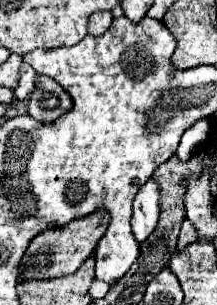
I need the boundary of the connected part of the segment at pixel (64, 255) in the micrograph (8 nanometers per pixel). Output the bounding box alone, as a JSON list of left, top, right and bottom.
[20,210,108,280]

